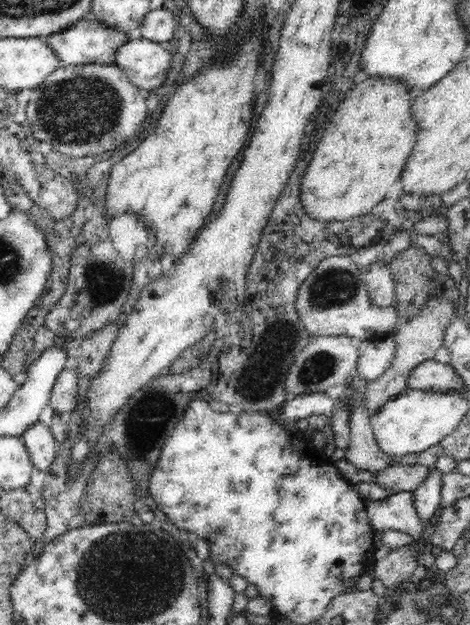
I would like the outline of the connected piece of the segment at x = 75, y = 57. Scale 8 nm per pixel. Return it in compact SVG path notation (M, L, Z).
M90 16L65 31L59 31L44 38L49 47L55 51L55 55L59 57L61 67L84 64L113 64L119 46L125 44L128 39L127 33L116 30Z

